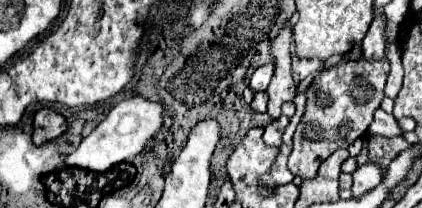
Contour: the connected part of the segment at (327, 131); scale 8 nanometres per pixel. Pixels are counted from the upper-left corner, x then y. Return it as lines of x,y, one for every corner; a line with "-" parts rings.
340,60
336,66
328,66
314,78
306,90
308,104
302,122
294,132
294,150
288,158
288,168
302,180
316,178
318,166
338,148
348,148
356,138
364,136
374,110
384,98
384,84
388,76
388,60

